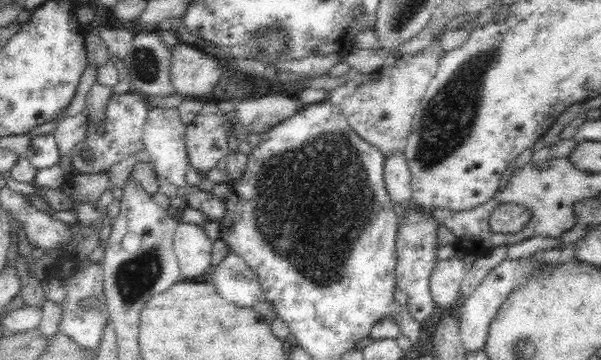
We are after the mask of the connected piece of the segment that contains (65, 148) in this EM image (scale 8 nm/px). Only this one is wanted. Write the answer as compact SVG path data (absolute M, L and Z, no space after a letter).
M85 112L79 113L75 116L67 116L59 120L56 124L56 128L54 128L53 134L55 135L55 141L57 141L57 147L59 147L59 166L62 168L60 164L60 158L64 155L71 154L75 145L79 144L86 135L87 132L87 114Z

